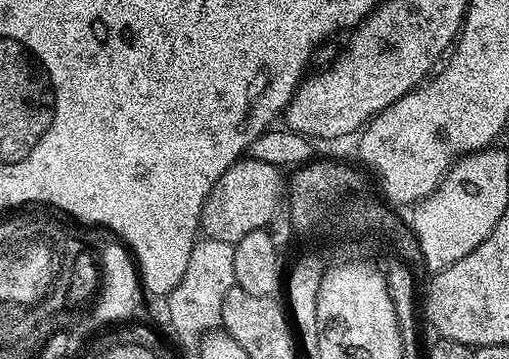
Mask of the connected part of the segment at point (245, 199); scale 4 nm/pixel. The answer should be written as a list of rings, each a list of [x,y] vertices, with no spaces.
[[[250,157],[238,159],[211,189],[201,210],[200,230],[215,241],[236,245],[247,233],[268,228],[281,204],[283,196],[282,168]]]

